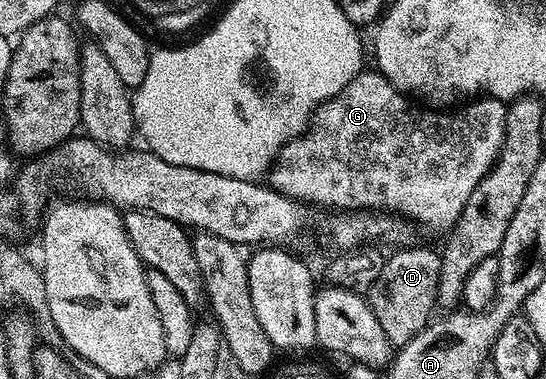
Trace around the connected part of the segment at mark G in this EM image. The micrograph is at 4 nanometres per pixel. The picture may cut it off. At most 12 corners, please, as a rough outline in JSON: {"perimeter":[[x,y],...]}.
{"perimeter":[[358,73],[269,184],[327,211],[450,230],[507,105],[456,113]]}

